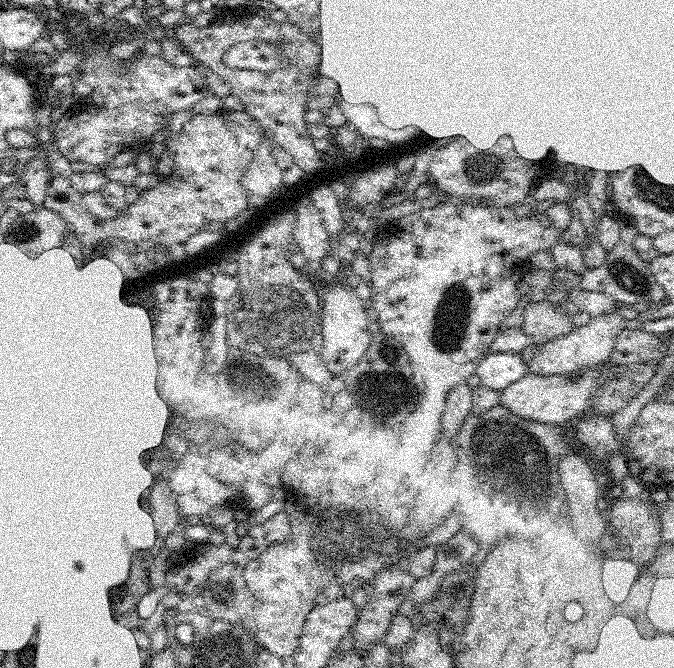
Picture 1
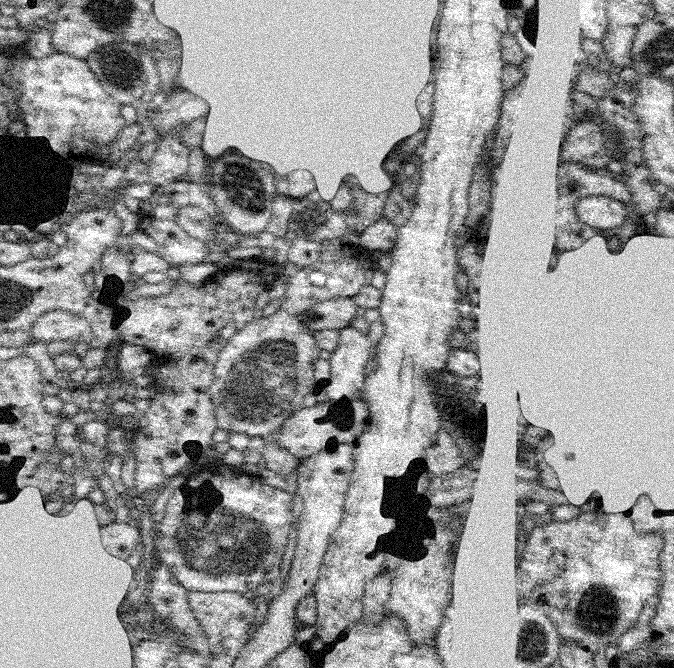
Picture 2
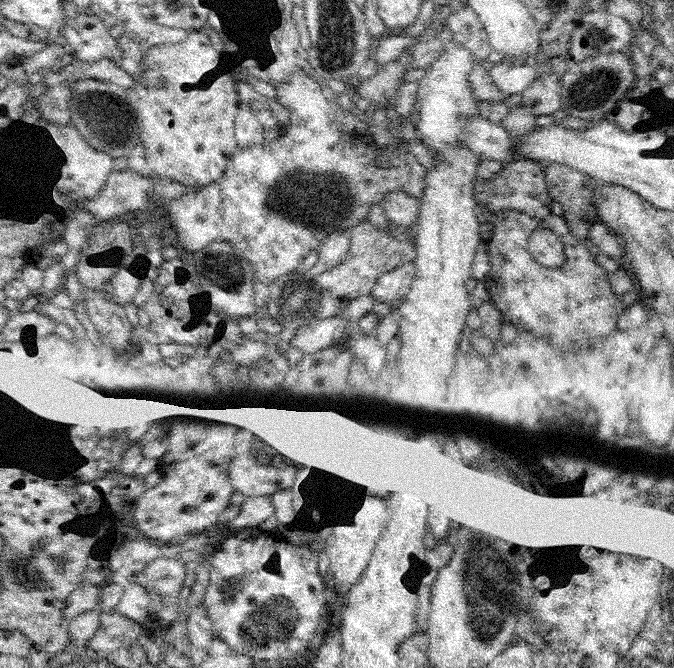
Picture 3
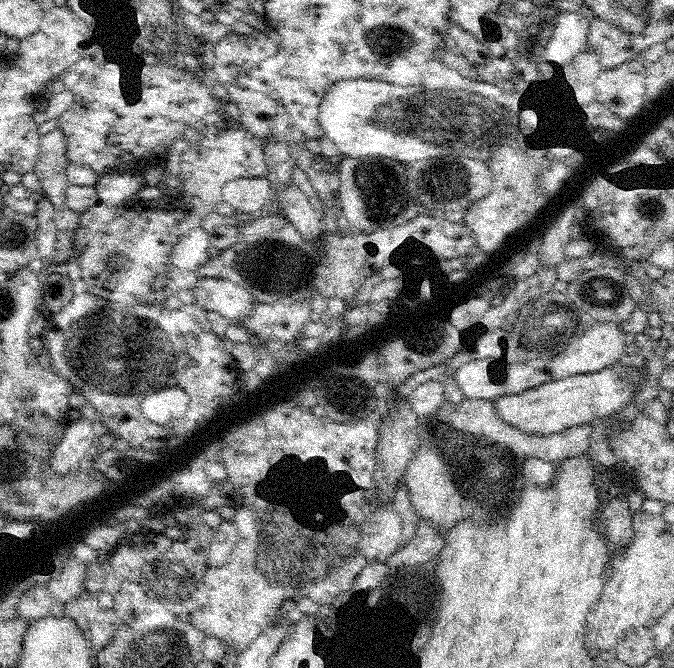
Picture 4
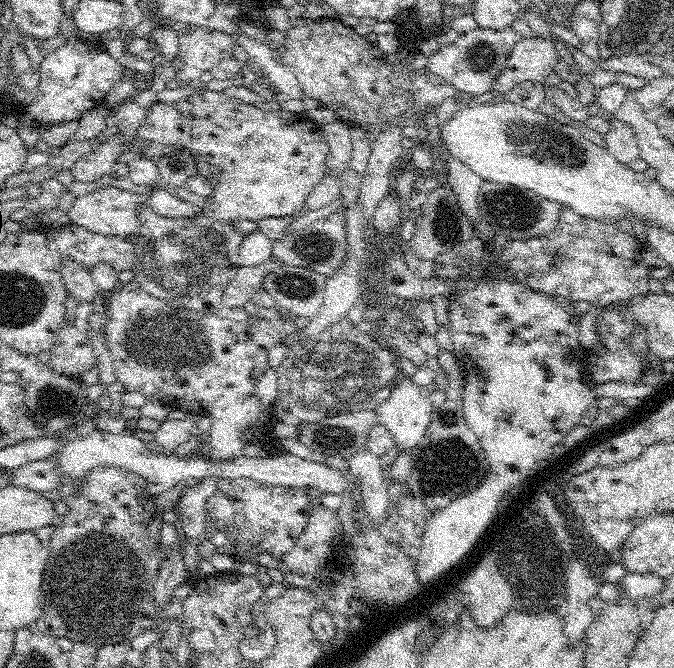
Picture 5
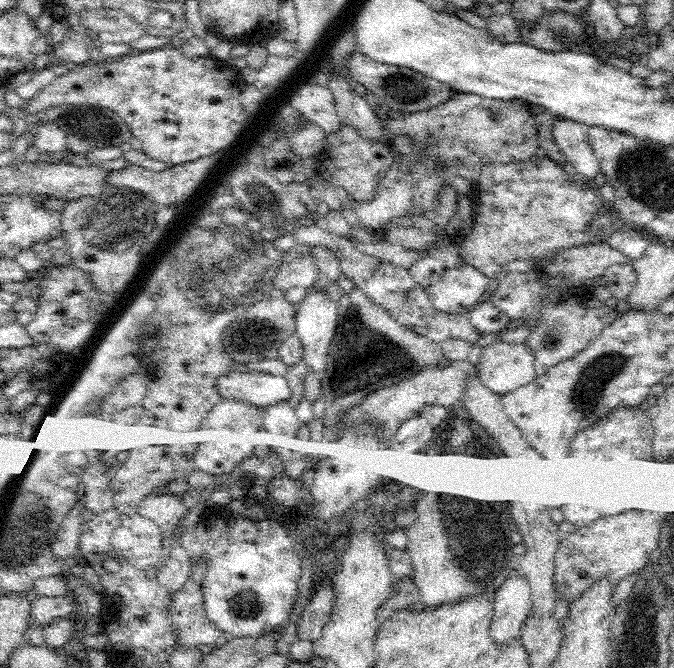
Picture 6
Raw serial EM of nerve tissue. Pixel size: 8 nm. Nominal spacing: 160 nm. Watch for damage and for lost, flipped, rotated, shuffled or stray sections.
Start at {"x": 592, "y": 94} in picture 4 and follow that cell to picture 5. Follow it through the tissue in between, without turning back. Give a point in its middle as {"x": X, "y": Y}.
{"x": 620, "y": 141}

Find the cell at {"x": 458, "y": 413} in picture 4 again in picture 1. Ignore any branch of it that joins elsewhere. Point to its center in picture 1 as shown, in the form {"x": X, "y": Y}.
{"x": 508, "y": 487}

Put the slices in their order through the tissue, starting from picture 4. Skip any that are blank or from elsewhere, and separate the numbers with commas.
4, 1, 5, 6, 3, 2

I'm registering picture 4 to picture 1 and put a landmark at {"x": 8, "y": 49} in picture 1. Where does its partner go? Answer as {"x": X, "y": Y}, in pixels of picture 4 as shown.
{"x": 8, "y": 43}

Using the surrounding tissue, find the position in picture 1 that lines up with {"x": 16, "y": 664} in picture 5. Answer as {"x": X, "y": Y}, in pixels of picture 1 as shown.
{"x": 19, "y": 665}

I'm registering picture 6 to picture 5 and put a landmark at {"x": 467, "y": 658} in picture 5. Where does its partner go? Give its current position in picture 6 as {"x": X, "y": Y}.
{"x": 422, "y": 618}

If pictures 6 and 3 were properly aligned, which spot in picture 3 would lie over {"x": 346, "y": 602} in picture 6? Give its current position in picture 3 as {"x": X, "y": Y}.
{"x": 361, "y": 631}

